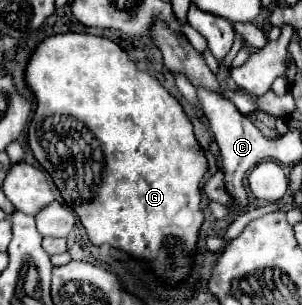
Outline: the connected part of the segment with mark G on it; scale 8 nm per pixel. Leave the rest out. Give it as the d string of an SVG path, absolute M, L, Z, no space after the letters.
M58 33L58 35L50 35L46 37L42 43L36 45L34 53L28 59L26 71L24 71L24 83L26 87L34 93L36 97L36 109L32 115L32 121L28 125L28 143L32 147L34 157L38 159L38 163L44 167L44 171L50 173L54 185L58 187L60 195L64 197L64 201L78 213L82 225L88 231L88 237L94 245L112 245L118 247L134 257L146 259L154 271L158 271L170 285L180 283L184 277L188 277L190 273L190 259L194 255L196 249L196 237L198 237L198 229L202 223L202 211L200 211L200 191L198 185L206 173L206 157L204 151L200 149L192 125L186 117L186 113L182 111L180 103L146 71L136 69L136 63L124 53L124 49L120 45L116 45L114 41L106 39L106 37L96 37L96 35L86 35L86 33Z

